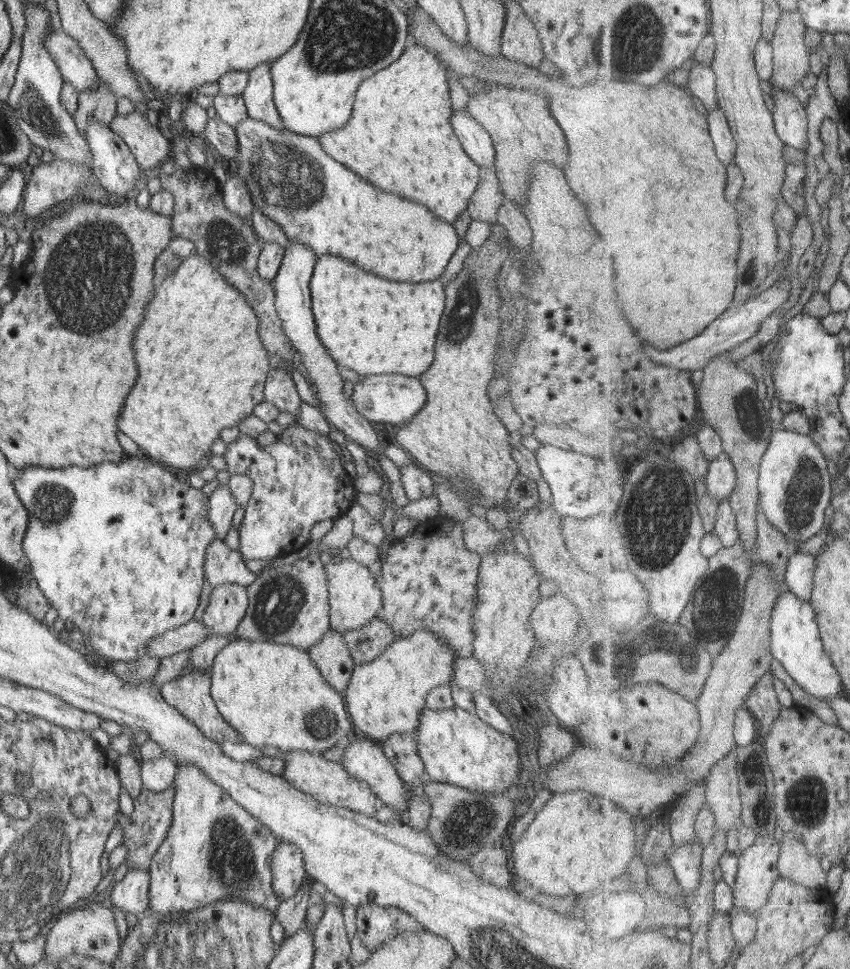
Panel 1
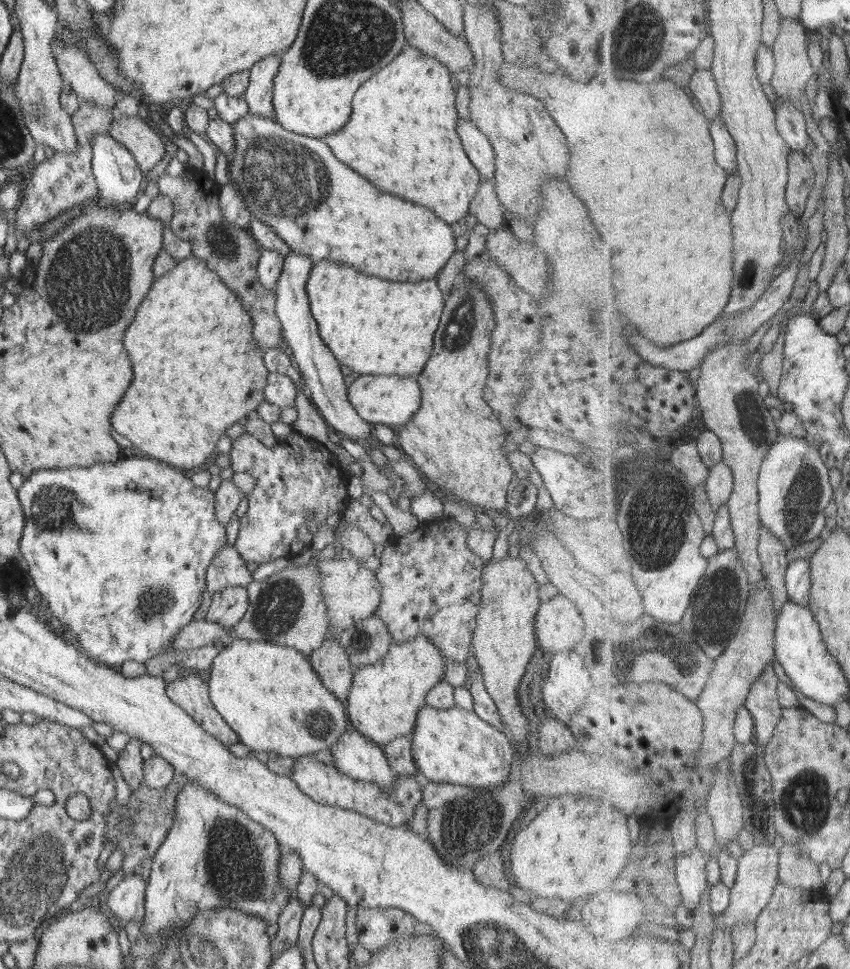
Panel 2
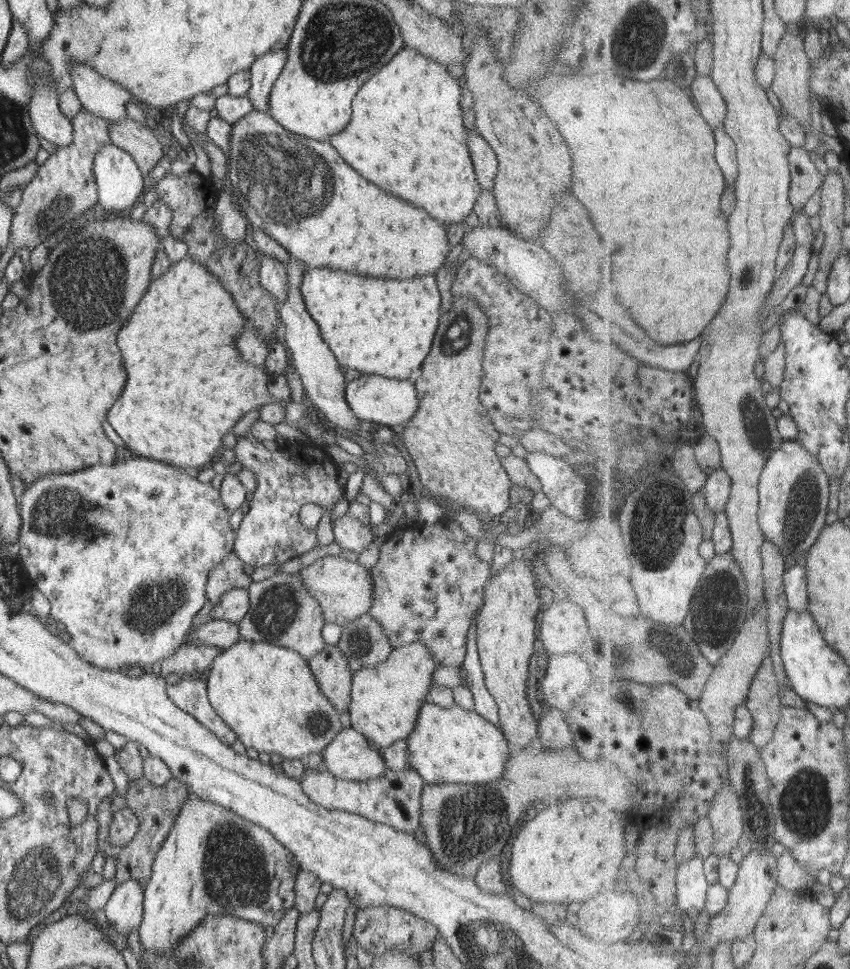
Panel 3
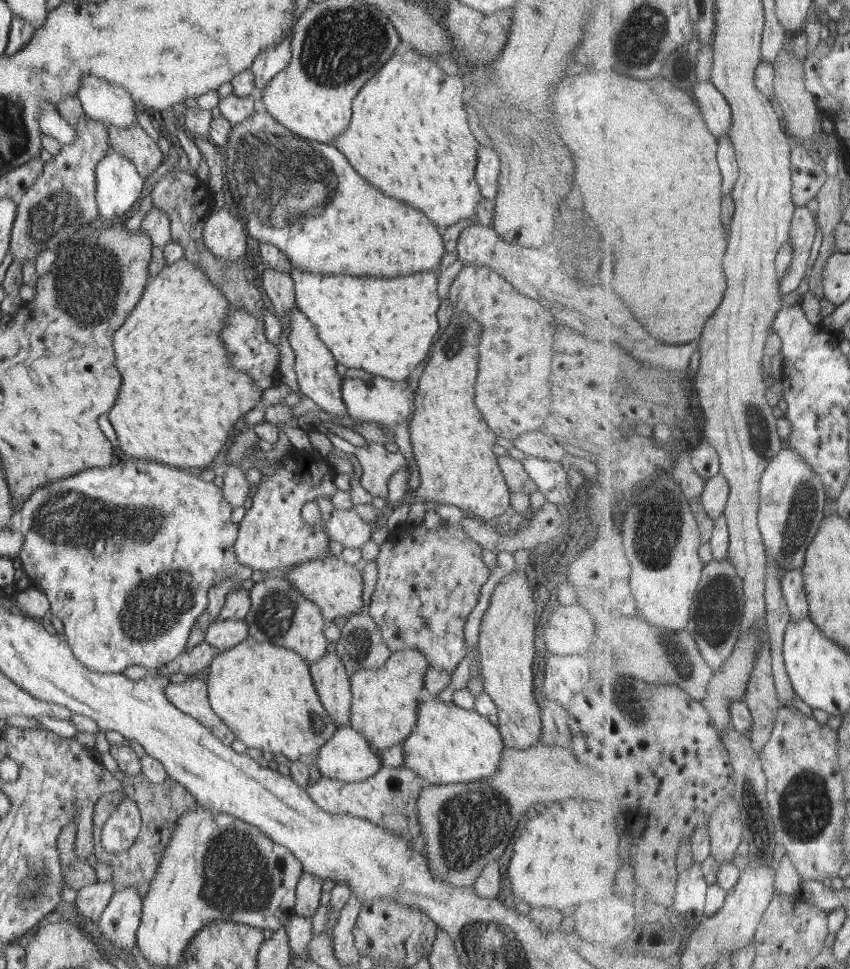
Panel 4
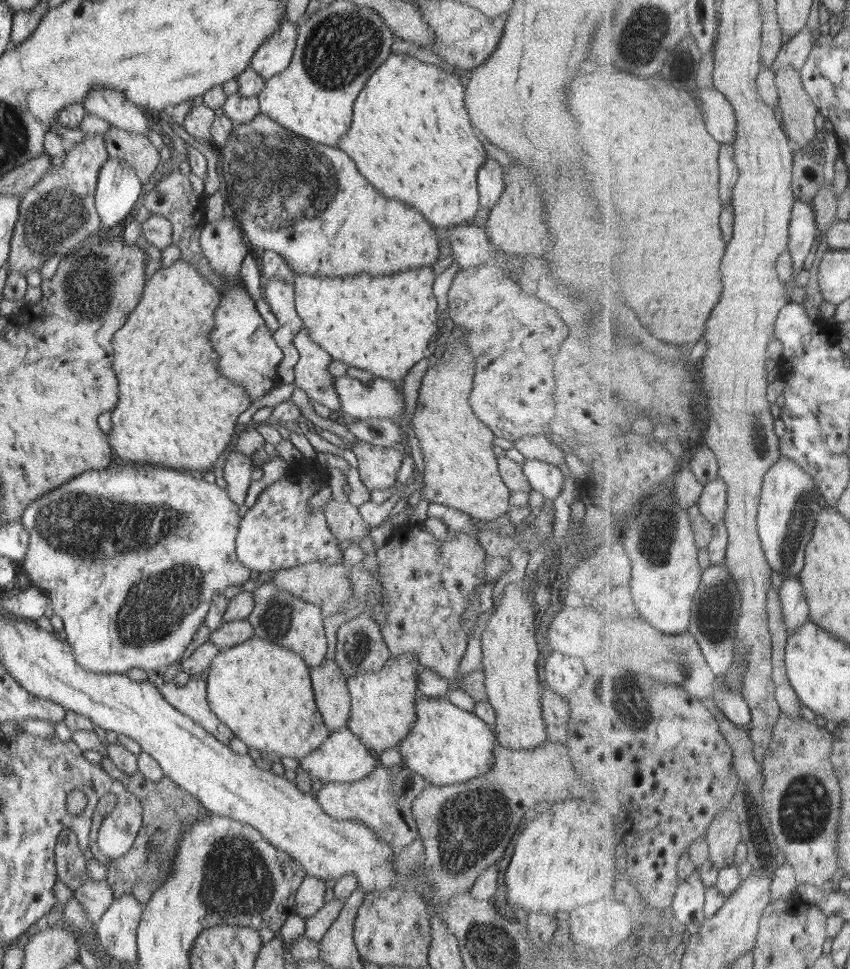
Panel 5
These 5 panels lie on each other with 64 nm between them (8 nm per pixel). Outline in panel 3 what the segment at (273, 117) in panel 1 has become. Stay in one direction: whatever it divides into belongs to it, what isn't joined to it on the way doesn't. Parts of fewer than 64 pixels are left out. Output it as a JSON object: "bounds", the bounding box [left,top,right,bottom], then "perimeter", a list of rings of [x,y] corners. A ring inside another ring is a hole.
{"bounds":[247,48,286,113],"perimeter":[[[286,48],[272,51],[259,56],[251,65],[249,72],[249,89],[247,98],[252,110],[267,113],[267,96],[277,75],[282,70],[286,58]]]}

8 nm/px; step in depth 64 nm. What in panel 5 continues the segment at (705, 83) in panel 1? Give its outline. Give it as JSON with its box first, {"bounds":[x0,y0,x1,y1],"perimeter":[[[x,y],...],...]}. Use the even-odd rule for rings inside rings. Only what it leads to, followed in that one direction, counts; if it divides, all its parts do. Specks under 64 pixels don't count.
{"bounds":[698,87,739,144],"perimeter":[[[698,87],[698,95],[709,132],[721,144],[735,144],[739,137],[739,118],[727,95],[716,87]]]}

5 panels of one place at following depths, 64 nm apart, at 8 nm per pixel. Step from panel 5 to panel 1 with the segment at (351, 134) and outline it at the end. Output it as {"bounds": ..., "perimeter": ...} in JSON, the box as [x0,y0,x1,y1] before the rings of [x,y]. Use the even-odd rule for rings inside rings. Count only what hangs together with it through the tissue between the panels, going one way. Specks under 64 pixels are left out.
{"bounds":[316,43,479,222],"perimeter":[[[419,43],[403,49],[398,60],[359,84],[349,122],[339,130],[320,134],[316,140],[327,156],[361,176],[371,186],[375,180],[377,188],[391,194],[401,194],[401,198],[407,200],[415,200],[441,220],[453,222],[466,209],[471,194],[475,191],[479,180],[479,166],[461,150],[457,138],[449,128],[451,103],[445,78],[447,67]]]}

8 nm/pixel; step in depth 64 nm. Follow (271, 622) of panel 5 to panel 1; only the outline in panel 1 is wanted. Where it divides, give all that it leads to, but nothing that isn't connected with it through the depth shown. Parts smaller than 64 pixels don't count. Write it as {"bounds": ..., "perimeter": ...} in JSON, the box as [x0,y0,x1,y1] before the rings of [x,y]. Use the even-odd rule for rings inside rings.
{"bounds":[234,554,331,651],"perimeter":[[[317,554],[265,569],[246,586],[247,608],[234,636],[247,640],[273,641],[307,651],[331,628],[327,604],[327,575]]]}

